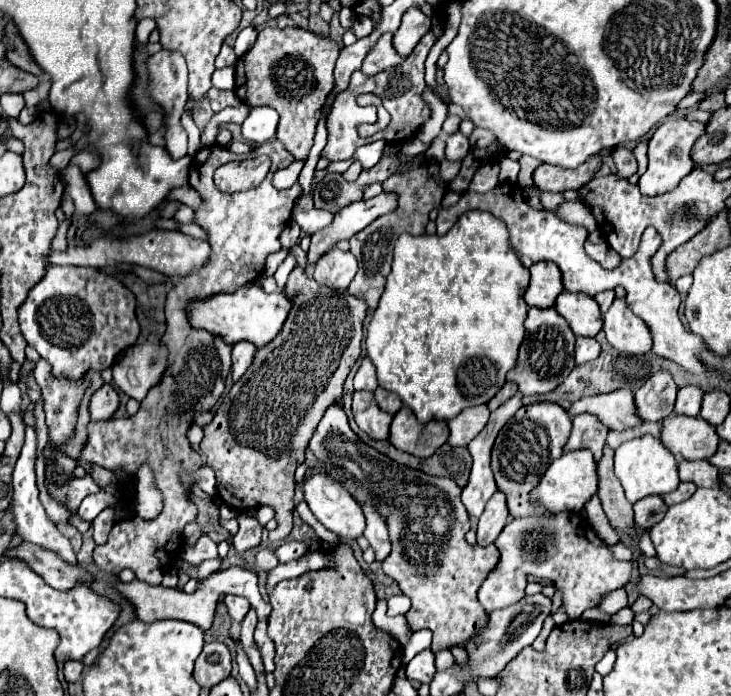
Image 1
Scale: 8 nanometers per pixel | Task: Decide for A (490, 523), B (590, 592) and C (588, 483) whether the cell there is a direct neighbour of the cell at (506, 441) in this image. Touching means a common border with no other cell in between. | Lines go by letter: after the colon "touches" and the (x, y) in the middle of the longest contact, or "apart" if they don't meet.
A: touches (506, 502)
B: touches (527, 517)
C: touches (538, 483)

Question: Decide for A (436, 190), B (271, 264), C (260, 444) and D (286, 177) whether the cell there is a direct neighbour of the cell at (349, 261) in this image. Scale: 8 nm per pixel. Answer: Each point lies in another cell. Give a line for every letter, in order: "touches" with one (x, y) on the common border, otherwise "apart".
A: touches (357, 267)
B: apart
C: touches (328, 286)
D: apart

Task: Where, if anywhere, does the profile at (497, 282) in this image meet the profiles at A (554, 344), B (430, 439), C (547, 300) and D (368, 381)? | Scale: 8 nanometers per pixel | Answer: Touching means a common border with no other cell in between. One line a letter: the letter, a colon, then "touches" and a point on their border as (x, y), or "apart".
A: touches (521, 344)
B: touches (421, 422)
C: touches (526, 289)
D: touches (375, 369)

